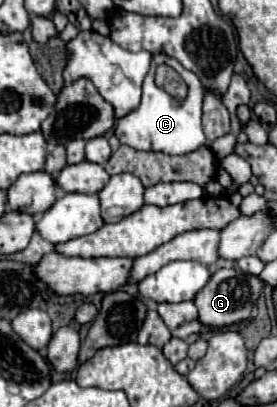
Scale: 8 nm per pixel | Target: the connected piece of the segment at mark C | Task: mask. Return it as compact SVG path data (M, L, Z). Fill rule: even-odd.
M152 54L152 66L150 66L150 72L146 74L144 78L144 86L142 86L142 102L136 110L128 112L126 116L118 118L116 120L116 136L122 144L128 144L136 150L154 150L154 152L164 152L164 154L188 154L188 152L194 152L196 148L210 148L218 160L234 154L236 150L236 138L242 130L242 124L240 120L236 118L236 108L240 104L248 104L250 102L250 90L248 90L248 84L246 80L240 76L240 74L234 74L232 76L232 82L230 82L230 88L228 92L224 94L222 102L226 104L228 112L230 112L230 120L232 120L232 130L224 136L224 138L218 138L214 142L208 142L204 132L202 132L202 126L200 126L200 116L202 116L202 96L204 96L204 90L202 90L202 84L198 80L196 74L192 74L190 70L186 70L178 60L166 56L166 54ZM158 64L168 64L172 66L180 76L182 80L186 82L188 86L188 96L186 100L180 104L176 102L172 96L164 94L156 84L154 84L154 70Z

